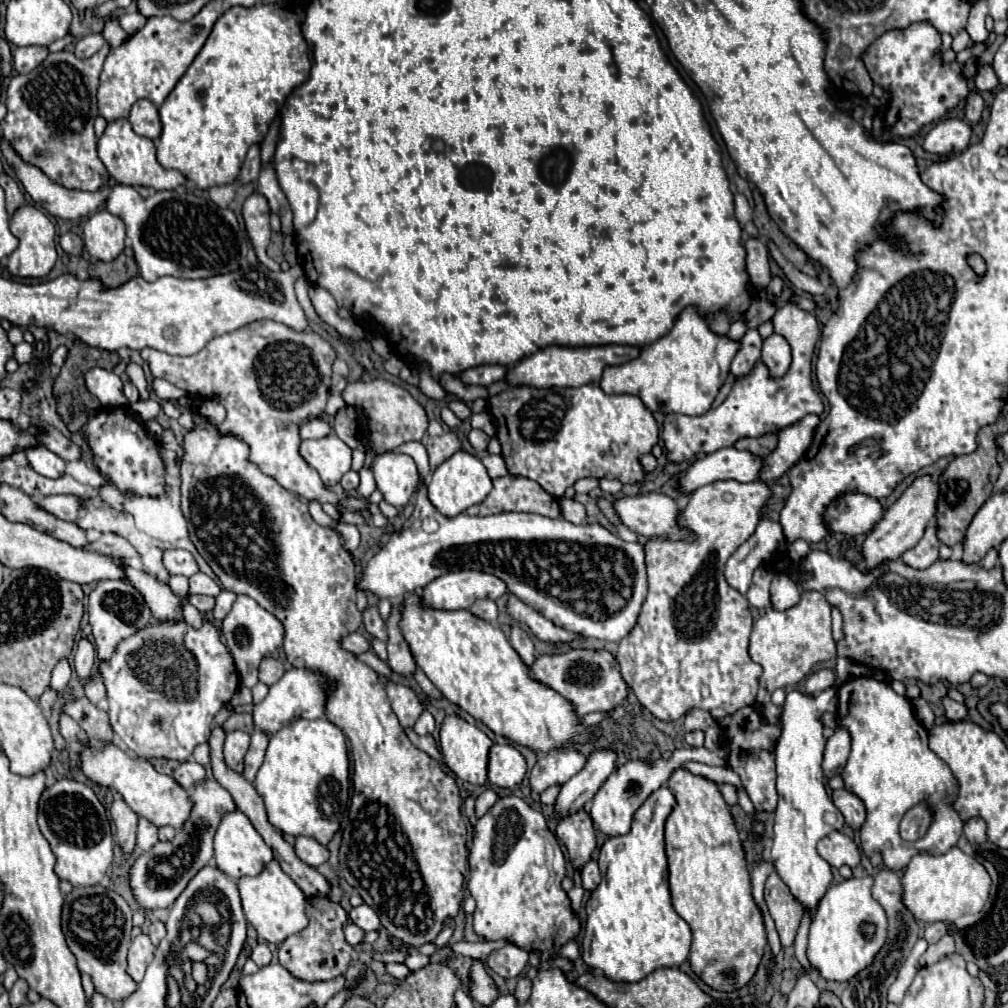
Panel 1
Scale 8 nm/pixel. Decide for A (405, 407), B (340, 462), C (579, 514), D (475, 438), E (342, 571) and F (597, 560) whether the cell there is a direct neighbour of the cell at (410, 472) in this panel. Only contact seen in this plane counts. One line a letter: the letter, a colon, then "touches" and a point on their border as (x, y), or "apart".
A: touches (384, 450)
B: apart
C: apart
D: apart
E: apart
F: touches (413, 496)

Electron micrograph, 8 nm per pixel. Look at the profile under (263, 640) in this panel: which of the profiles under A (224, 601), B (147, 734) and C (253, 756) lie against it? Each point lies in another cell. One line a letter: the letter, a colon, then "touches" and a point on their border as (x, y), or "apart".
A: touches (231, 608)
B: touches (234, 661)
C: apart

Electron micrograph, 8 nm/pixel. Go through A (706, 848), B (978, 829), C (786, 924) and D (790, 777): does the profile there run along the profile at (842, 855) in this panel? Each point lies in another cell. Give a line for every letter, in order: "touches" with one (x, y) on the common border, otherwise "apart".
A: apart
B: apart
C: apart
D: touches (819, 853)

